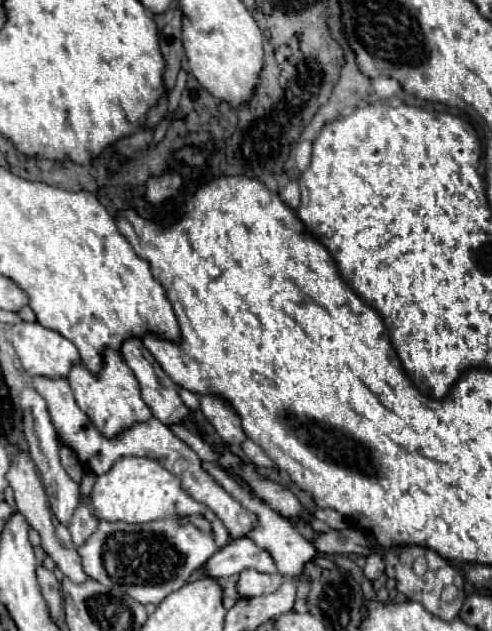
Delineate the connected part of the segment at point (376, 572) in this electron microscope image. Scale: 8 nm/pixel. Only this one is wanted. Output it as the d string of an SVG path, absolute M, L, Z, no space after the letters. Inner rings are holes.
M370 554L368 560L366 560L366 566L364 566L364 576L368 580L376 580L384 574L384 560L380 554Z

